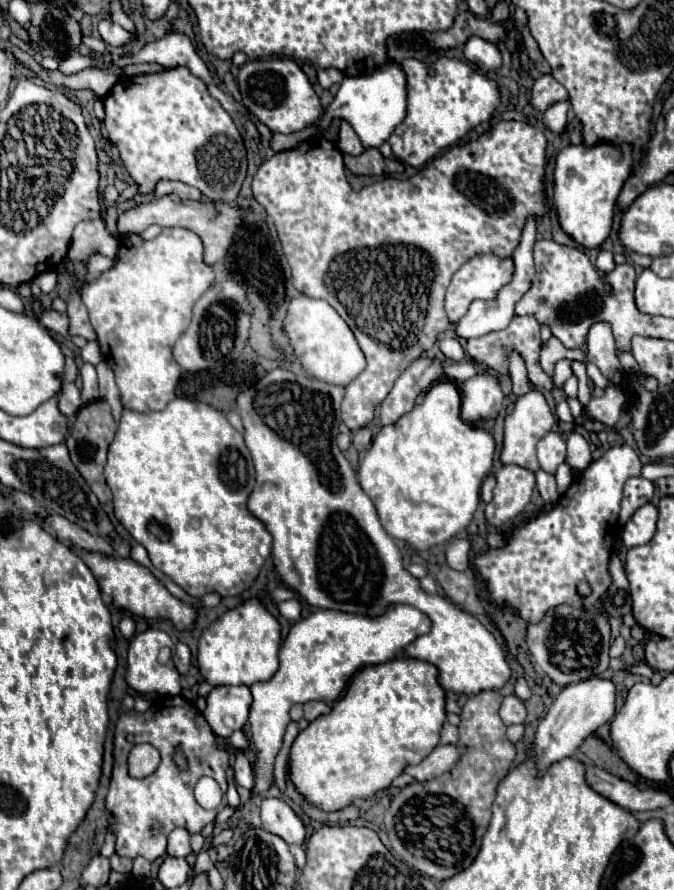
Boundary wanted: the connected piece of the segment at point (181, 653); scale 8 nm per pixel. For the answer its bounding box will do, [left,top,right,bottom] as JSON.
[173,643,191,675]

